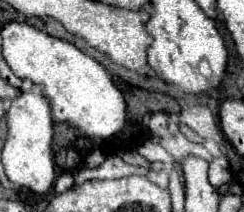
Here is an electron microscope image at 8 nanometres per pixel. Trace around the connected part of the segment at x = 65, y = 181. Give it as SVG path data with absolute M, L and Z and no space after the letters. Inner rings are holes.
M64 172L64 174L56 180L56 184L54 184L54 194L62 194L62 192L70 190L72 184L74 184L74 176L72 176L70 172Z

